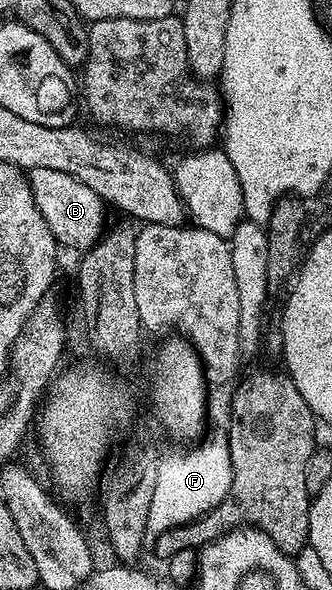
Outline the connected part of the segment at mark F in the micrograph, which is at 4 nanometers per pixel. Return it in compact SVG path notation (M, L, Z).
M208 432L198 443L192 444L184 453L171 453L157 465L157 487L153 487L153 504L149 507L147 532L152 538L161 536L178 525L190 525L207 516L225 499L231 486L231 456L226 432Z

